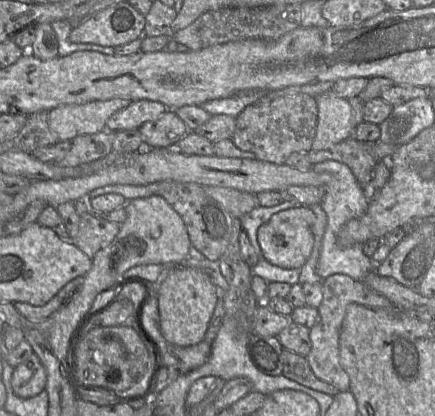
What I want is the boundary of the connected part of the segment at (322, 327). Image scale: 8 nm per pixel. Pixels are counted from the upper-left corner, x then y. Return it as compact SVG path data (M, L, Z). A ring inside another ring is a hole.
M333 274L323 279L321 286L323 298L321 304L317 307L318 320L309 330L311 350L306 359L318 379L331 384L339 392L349 391L350 379L341 367L339 360L339 335L347 306L356 303L372 309L385 309L397 316L408 312L398 309L386 297L371 290L363 282L356 281L344 274Z

